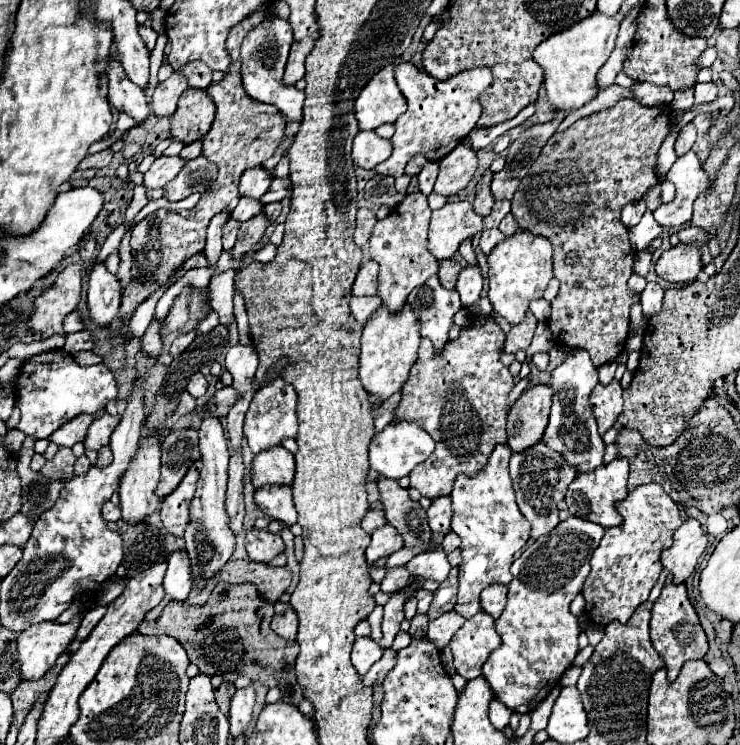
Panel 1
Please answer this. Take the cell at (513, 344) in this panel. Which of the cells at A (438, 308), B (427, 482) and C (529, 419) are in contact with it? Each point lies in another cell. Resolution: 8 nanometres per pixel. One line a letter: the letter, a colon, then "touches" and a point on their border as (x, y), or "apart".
A: apart
B: touches (504, 342)
C: apart

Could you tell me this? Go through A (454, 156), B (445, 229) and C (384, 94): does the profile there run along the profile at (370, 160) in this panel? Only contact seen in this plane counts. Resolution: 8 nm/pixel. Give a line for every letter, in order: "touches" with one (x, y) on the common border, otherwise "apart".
A: apart
B: apart
C: touches (367, 129)

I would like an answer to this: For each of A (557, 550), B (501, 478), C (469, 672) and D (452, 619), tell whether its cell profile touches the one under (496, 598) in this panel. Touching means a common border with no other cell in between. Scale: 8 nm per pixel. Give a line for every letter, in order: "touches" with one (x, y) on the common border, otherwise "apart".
A: touches (505, 603)
B: touches (485, 587)
C: touches (488, 613)
D: apart

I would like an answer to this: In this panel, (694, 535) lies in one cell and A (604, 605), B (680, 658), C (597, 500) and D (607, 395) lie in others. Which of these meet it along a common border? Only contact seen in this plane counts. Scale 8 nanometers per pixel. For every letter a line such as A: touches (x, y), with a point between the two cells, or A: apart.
A: touches (669, 545)
B: touches (676, 582)
C: apart
D: apart

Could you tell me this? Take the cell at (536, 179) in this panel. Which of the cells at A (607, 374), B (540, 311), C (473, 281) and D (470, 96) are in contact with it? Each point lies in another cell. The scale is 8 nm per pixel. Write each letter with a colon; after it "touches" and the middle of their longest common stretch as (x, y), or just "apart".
A: touches (606, 363)
B: touches (550, 311)
C: apart
D: apart

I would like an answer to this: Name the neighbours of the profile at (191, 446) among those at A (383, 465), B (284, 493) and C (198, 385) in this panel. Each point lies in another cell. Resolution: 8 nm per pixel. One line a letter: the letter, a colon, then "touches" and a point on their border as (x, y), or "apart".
A: apart
B: apart
C: apart

